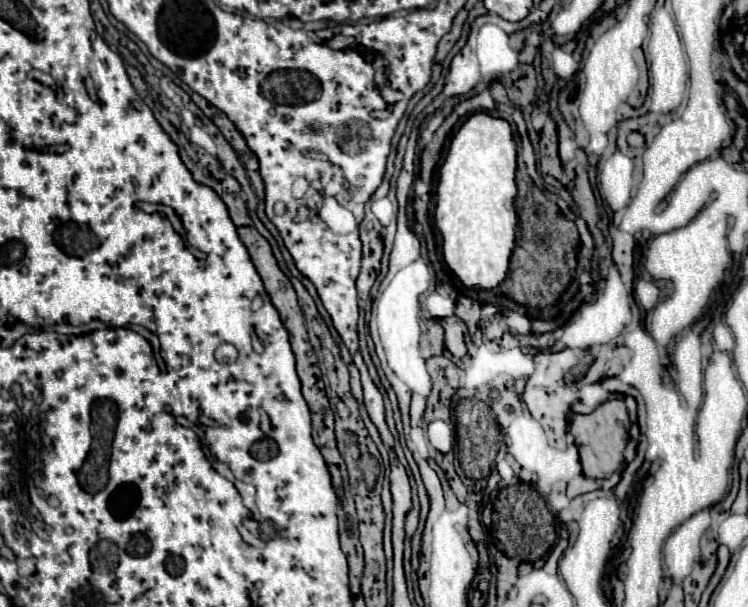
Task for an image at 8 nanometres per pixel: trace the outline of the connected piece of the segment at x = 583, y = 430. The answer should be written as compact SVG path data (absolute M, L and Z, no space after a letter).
M608 400L600 404L592 414L576 414L570 420L570 432L576 438L580 450L582 470L590 478L610 478L616 470L624 466L624 448L630 432L630 418L622 400Z

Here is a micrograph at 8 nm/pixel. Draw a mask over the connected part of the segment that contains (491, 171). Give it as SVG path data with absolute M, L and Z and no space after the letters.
M478 112L470 116L464 126L454 136L446 160L440 168L440 180L438 180L438 204L436 204L436 226L442 232L442 250L444 260L448 268L460 278L460 282L466 288L474 290L492 290L496 288L510 270L510 258L514 250L514 238L516 238L516 146L512 138L512 128L506 120L492 118L484 112Z

